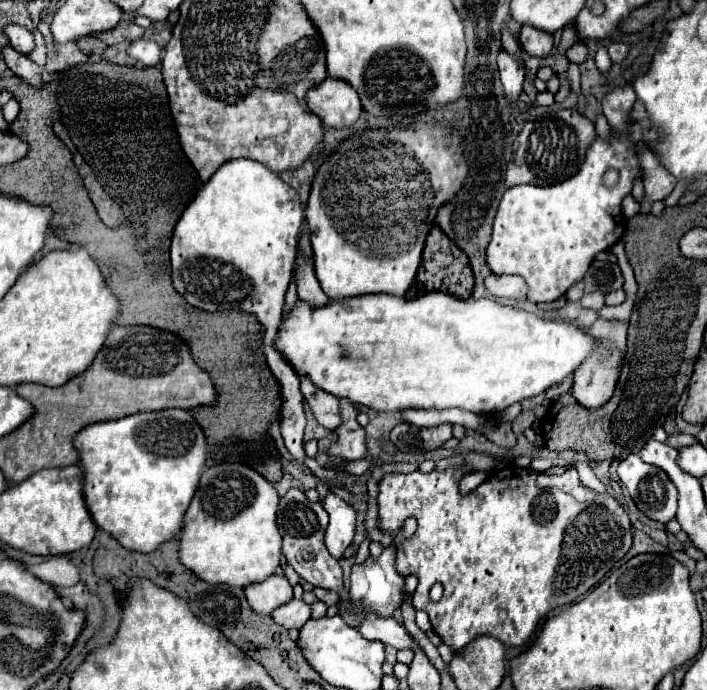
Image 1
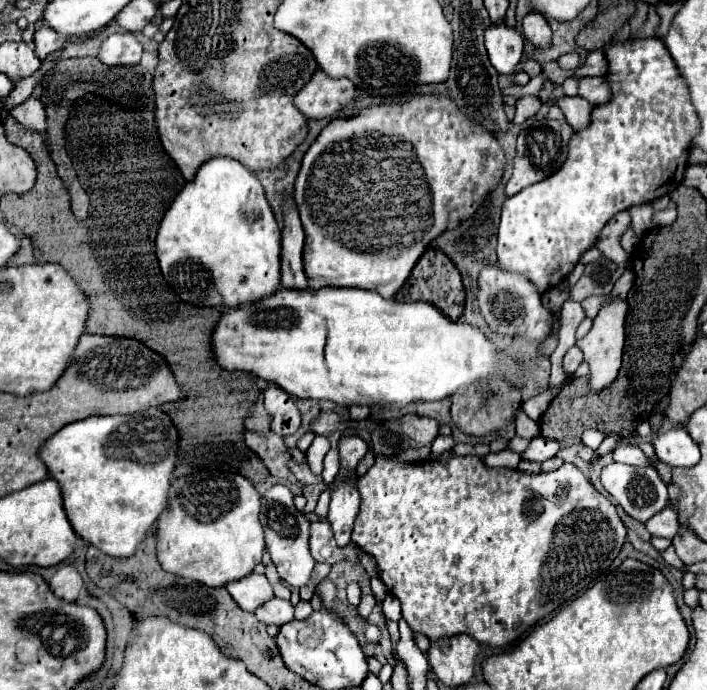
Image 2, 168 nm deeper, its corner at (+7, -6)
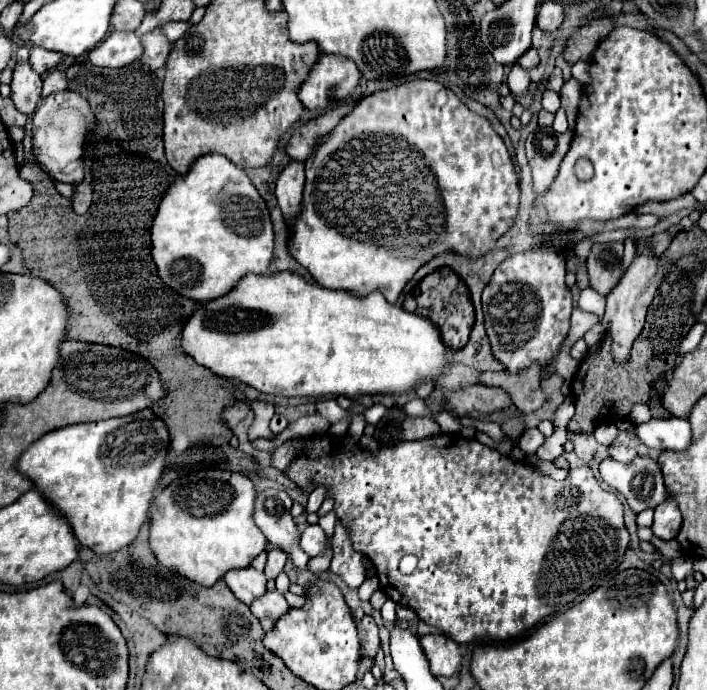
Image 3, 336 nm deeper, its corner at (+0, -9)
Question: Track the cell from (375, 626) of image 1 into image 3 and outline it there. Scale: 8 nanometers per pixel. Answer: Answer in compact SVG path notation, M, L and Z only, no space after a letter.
M266 489L258 493L254 521L270 545L282 549L294 563L296 571L304 571L310 557L300 549L300 529L290 513L292 499L286 491Z

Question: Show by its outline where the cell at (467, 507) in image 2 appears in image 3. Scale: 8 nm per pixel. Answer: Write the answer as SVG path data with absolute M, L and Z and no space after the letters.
M324 433L320 437L308 439L302 453L286 467L286 475L306 491L312 491L312 487L316 487L318 483L324 483L328 489L328 495L334 495L334 501L336 501L334 509L336 509L338 519L344 519L344 523L352 531L352 543L354 543L352 547L372 561L376 575L378 575L378 581L380 581L380 591L384 595L388 595L394 603L404 605L404 607L412 607L424 623L442 629L446 635L450 635L458 643L484 641L484 639L508 641L508 639L514 639L514 637L522 635L524 631L532 629L534 625L538 625L546 617L564 613L566 609L570 609L576 603L576 599L580 599L580 595L590 593L598 585L600 579L604 579L608 573L612 573L622 563L624 551L628 549L628 541L630 541L630 535L628 535L628 531L624 527L624 519L622 519L620 499L614 493L604 491L598 485L590 467L586 467L586 465L574 467L574 469L570 469L570 473L564 481L554 481L552 477L536 473L530 465L514 463L508 457L498 455L498 451L494 451L486 445L480 445L476 439L464 439L458 433L448 433L448 435L440 433L440 435L432 435L428 439L420 439L420 441L404 441L394 447L382 447L374 455L364 453L358 447L358 443L350 439L350 435L334 437L330 433Z

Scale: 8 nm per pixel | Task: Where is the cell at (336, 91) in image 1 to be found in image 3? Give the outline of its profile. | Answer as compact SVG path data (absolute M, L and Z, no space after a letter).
M320 55L312 75L300 87L298 99L310 111L324 111L328 105L344 101L360 81L360 73L350 59L340 55Z

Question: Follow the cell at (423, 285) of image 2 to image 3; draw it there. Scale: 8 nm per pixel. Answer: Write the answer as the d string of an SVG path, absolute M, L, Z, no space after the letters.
M440 267L440 269L432 271L410 293L406 293L404 309L418 313L418 315L430 319L432 323L436 323L440 327L442 339L448 347L458 349L458 347L462 347L464 341L468 341L472 323L474 323L474 307L470 301L468 287L450 267Z

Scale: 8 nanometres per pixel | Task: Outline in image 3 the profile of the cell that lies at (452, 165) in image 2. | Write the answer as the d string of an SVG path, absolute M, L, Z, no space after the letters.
M412 81L400 87L392 87L386 91L372 93L358 101L358 105L334 127L330 135L324 135L316 145L314 153L306 159L306 187L304 187L304 211L300 211L300 223L296 223L296 235L290 235L288 249L292 257L308 269L312 279L328 289L346 289L356 295L366 295L372 291L380 291L388 303L396 303L398 295L406 287L406 283L414 277L414 273L432 257L444 251L456 251L462 255L478 257L494 247L496 239L510 229L516 213L518 213L518 175L514 169L514 161L510 157L508 147L502 137L492 129L486 117L472 113L458 95L436 81Z

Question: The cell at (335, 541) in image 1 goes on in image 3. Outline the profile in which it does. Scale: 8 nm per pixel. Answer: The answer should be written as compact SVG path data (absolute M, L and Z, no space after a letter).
M308 525L302 533L302 539L300 539L300 547L310 555L310 557L316 557L316 555L322 555L328 547L328 537L326 533L322 531L320 525Z

